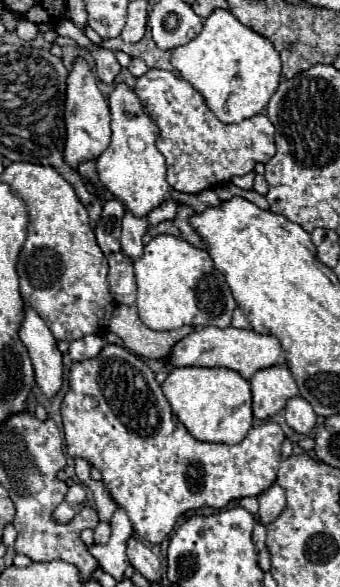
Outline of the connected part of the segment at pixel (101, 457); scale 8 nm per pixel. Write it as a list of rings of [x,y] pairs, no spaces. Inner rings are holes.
[[[106,345],[98,357],[72,363],[68,381],[68,393],[60,405],[66,451],[70,457],[82,457],[92,467],[100,469],[104,475],[102,483],[110,491],[112,499],[128,511],[132,527],[140,539],[162,543],[182,513],[200,507],[222,509],[228,501],[264,493],[276,481],[284,441],[284,433],[278,423],[268,421],[252,427],[238,445],[200,443],[188,435],[184,425],[178,425],[178,421],[172,419],[170,403],[166,401],[160,383],[154,379],[154,371],[144,363],[144,359],[118,345]]]

